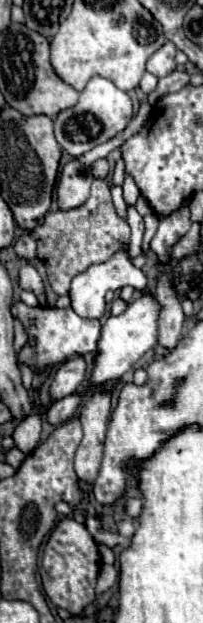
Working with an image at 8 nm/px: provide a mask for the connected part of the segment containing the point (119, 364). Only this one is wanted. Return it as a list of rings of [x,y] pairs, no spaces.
[[[143,293],[137,301],[133,301],[125,313],[109,315],[101,327],[101,337],[97,341],[97,353],[93,359],[93,371],[89,375],[89,387],[101,387],[109,381],[123,377],[133,365],[157,343],[157,317],[159,303],[149,293]]]

